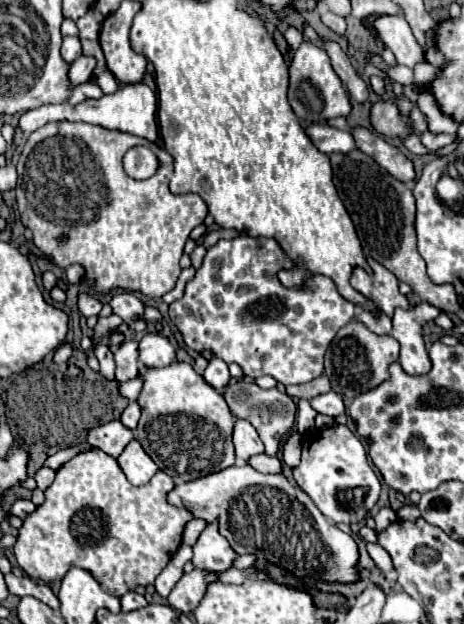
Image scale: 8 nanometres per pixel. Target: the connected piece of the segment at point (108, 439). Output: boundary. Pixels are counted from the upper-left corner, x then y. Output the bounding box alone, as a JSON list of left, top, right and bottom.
[87,421,135,457]

